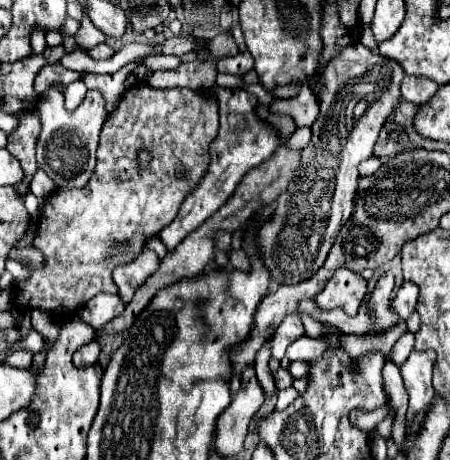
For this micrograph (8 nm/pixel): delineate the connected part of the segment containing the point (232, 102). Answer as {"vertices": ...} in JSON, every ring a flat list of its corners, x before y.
{"vertices":[[217,88,217,98,219,98,221,128,219,128,215,142,211,144,211,164,209,164,207,176,203,176,199,186,187,196,179,214,175,216,175,220,159,232,159,238,165,244,167,252,173,252,193,230,197,230,207,218,211,218,227,202,227,198,235,192,241,178,251,168,255,168,261,162,265,162,267,158,271,158,271,154,281,144,279,134,269,124,261,122,255,116,253,108,257,104,257,98,253,94,249,94,245,90]]}

